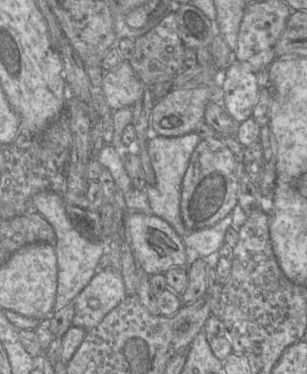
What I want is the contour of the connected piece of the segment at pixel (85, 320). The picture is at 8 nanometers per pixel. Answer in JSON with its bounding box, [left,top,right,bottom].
[72,267,126,330]

